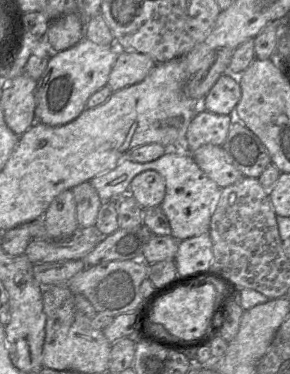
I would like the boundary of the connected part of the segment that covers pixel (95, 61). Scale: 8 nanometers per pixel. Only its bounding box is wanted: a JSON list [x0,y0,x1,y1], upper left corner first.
[35,38,118,126]

